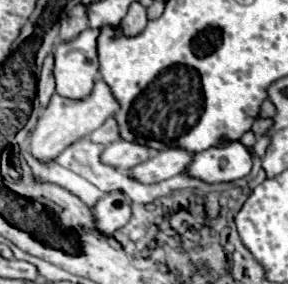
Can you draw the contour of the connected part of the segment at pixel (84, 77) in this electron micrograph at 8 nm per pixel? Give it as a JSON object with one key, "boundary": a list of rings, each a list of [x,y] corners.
{"boundary":[[[83,30],[71,42],[59,42],[55,56],[55,82],[57,94],[69,100],[83,100],[91,94],[99,74],[97,40],[99,30]]]}

